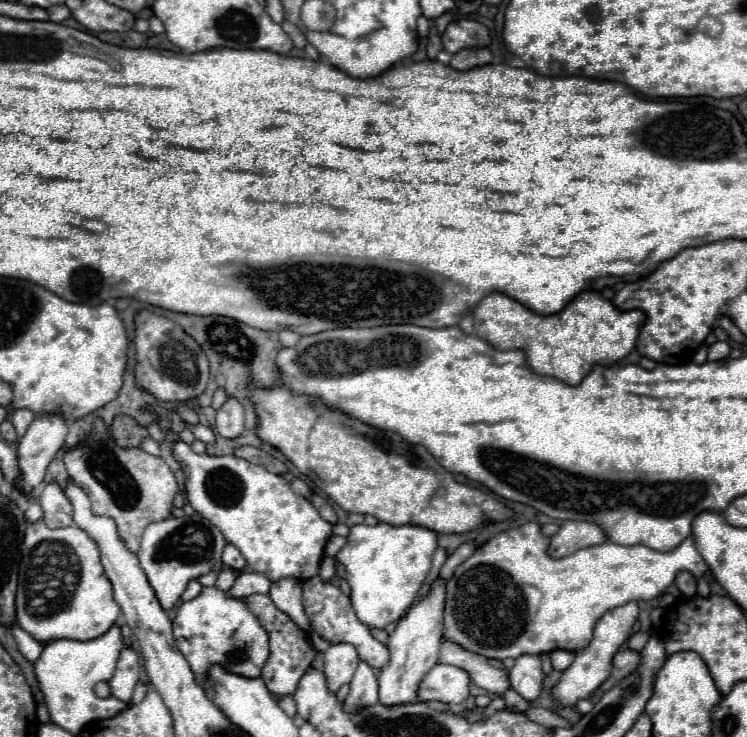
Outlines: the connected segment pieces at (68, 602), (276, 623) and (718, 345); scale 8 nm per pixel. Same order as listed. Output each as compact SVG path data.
M44 521L26 527L16 593L16 621L38 643L56 639L90 641L104 635L120 617L112 597L110 581L104 575L100 551L94 539L76 525L48 529Z
M250 595L244 599L244 603L256 615L256 619L260 621L260 625L266 629L270 637L270 655L266 665L262 667L262 679L268 691L276 697L294 695L298 687L298 679L302 679L302 675L312 667L312 661L316 657L316 651L310 647L306 639L306 631L298 627L286 613L282 613L268 595Z
M716 341L708 347L708 361L720 361L730 355L730 345L724 341Z

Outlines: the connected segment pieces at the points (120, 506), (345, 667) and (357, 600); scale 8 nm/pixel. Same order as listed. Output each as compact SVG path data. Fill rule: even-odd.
M102 419L94 423L90 437L82 445L66 453L64 463L74 483L78 483L78 487L90 497L94 515L116 521L118 535L128 551L138 553L142 533L150 523L172 517L172 501L178 491L172 469L160 457L148 455L142 449L120 449L112 441Z
M334 643L324 653L324 673L328 681L328 689L336 693L344 683L350 683L356 667L358 667L358 651L350 643Z
M378 523L378 525L354 525L350 529L346 545L338 551L336 559L346 567L346 581L352 589L352 607L358 615L358 619L368 625L368 627L378 627L384 629L388 623L396 623L412 605L414 597L418 595L426 575L430 573L430 563L432 555L438 547L438 533L426 527L418 525L388 525L388 523Z

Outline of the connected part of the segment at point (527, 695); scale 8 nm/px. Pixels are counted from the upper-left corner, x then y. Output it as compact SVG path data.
M522 655L510 669L510 683L526 701L536 701L542 691L542 661L538 655Z

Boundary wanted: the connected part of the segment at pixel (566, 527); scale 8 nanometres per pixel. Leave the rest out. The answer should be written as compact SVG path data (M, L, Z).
M566 521L560 531L552 537L548 553L552 557L564 557L578 549L600 545L606 541L606 533L596 523L588 521Z

